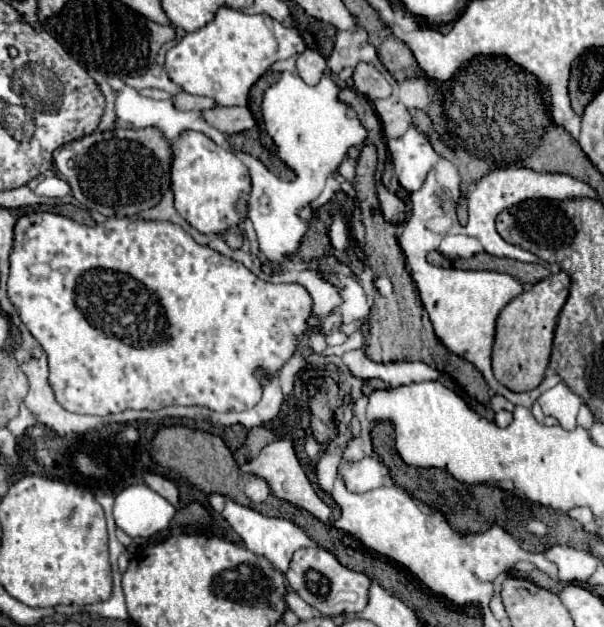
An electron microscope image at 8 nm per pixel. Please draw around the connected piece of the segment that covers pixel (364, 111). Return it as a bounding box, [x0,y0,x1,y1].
[339,88,385,154]

